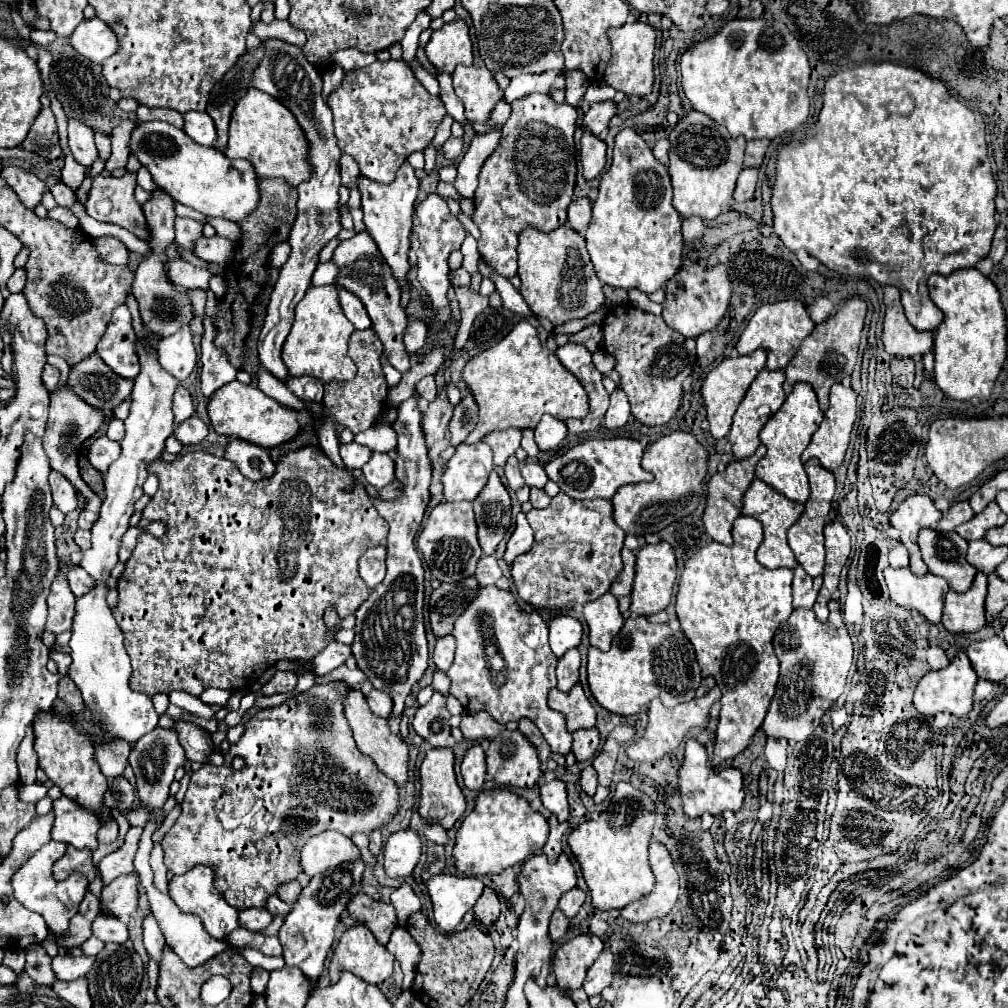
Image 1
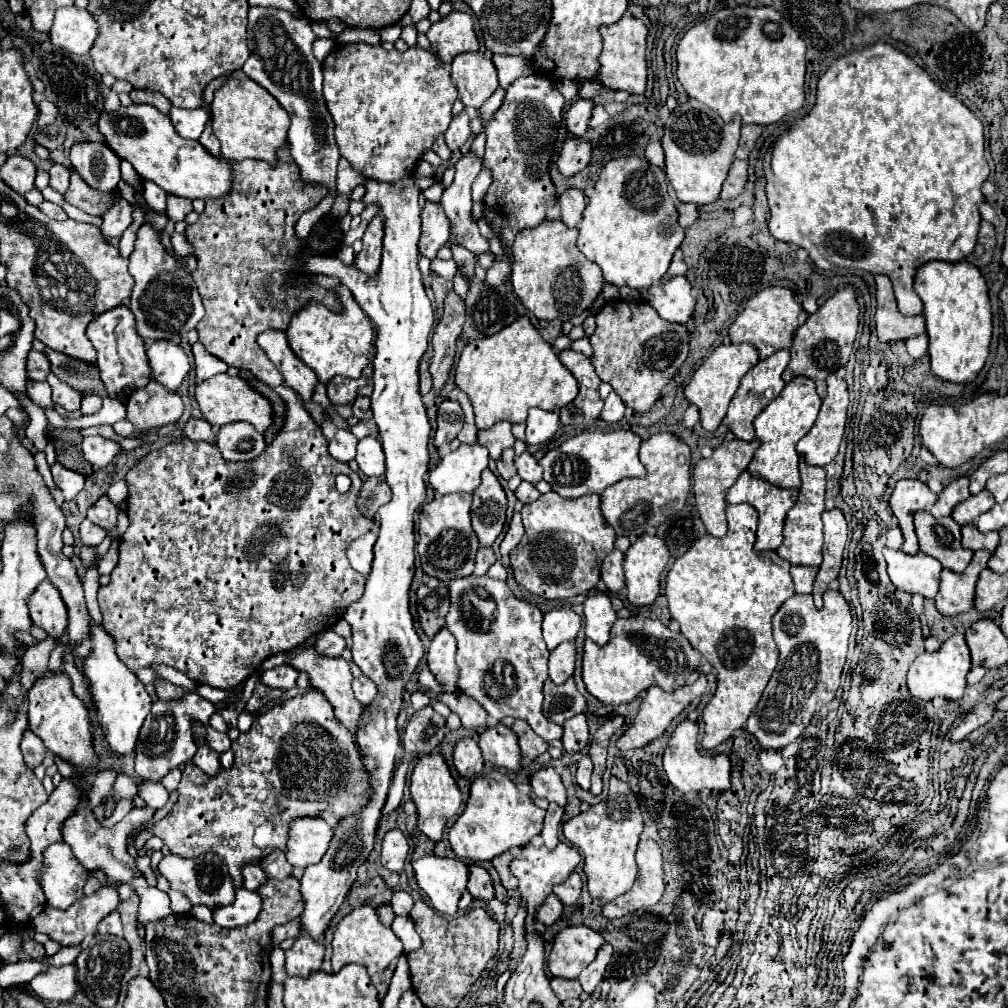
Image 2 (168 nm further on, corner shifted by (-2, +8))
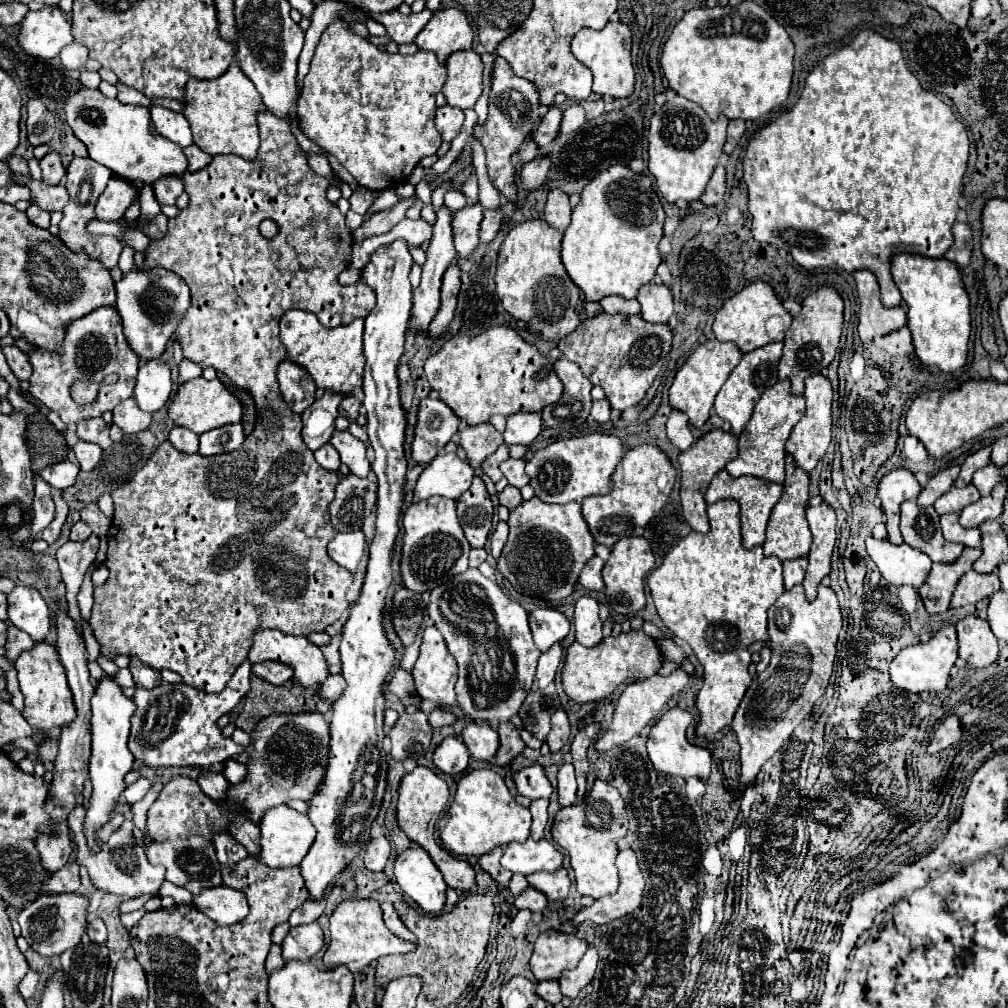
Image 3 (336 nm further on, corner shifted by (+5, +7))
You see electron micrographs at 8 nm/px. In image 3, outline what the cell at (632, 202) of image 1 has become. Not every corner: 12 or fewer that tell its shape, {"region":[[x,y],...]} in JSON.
{"region":[[626,165],[582,191],[562,263],[588,301],[636,297],[664,209]]}

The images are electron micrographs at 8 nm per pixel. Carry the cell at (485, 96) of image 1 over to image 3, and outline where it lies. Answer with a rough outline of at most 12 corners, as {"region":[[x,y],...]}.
{"region":[[452,53],[442,93],[448,105],[474,107],[482,93],[482,59]]}

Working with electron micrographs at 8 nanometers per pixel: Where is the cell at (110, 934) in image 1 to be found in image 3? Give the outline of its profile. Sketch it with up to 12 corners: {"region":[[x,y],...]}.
{"region":[[100,917],[88,923],[86,933],[92,941],[106,941],[106,925]]}

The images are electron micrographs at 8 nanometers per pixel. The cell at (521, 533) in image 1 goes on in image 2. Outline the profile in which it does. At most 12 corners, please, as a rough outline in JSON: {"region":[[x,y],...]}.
{"region":[[513,514],[501,542],[501,556],[507,558],[523,536],[521,514]]}

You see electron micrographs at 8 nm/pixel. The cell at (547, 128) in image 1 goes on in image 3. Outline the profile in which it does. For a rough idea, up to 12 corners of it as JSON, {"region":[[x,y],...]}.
{"region":[[496,57],[474,137],[490,181],[518,201],[518,153],[540,125],[538,89]]}

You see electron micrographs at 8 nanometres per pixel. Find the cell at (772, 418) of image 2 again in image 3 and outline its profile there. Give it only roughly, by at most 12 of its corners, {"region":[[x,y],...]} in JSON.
{"region":[[778,381],[760,397],[726,465],[784,483],[786,441],[806,399]]}

